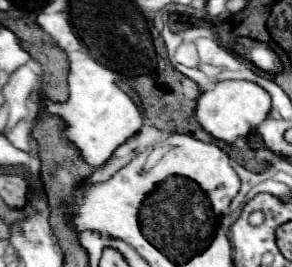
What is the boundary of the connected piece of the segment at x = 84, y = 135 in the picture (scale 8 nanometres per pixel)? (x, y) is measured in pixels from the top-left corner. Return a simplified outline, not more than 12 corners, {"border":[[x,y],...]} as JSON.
{"border":[[84,44],[72,72],[66,122],[90,166],[102,166],[142,126],[142,112]]}

